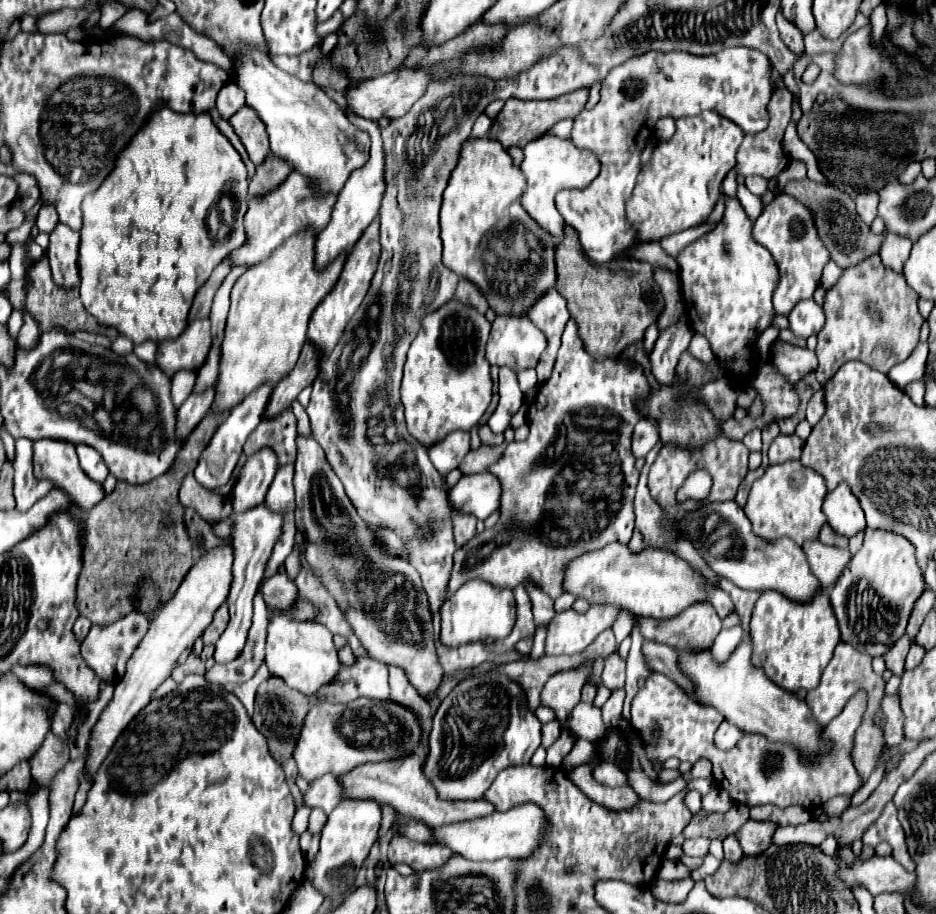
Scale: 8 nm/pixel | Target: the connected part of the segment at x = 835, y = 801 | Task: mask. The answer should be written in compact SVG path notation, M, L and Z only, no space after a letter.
M852 795L832 797L830 801L826 801L826 803L822 805L822 811L824 811L826 815L838 815L838 813L842 813L842 811L850 805L850 801L852 801Z

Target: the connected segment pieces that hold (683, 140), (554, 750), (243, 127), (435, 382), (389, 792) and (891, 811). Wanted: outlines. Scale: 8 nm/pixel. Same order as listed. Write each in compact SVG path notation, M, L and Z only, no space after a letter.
M712 111L700 113L696 117L676 119L674 137L658 143L650 163L640 171L634 193L626 205L628 223L636 227L640 241L660 241L662 237L670 233L678 233L678 231L684 231L688 227L694 227L706 221L716 201L720 199L720 187L722 187L726 173L736 165L736 151L742 143L742 137L744 133L740 133L740 129L732 125L732 121Z
M562 733L558 737L558 741L548 749L548 757L546 757L546 765L554 765L554 767L560 767L564 755L572 749L572 739L568 733Z
M244 105L240 111L236 111L230 117L230 123L232 123L234 131L240 135L246 151L250 153L250 159L258 165L260 165L260 161L266 161L266 157L270 153L268 133L266 133L260 117L256 117L256 111L248 109L248 105Z
M452 299L434 313L428 313L422 321L422 329L418 337L412 341L408 359L404 365L404 379L402 379L402 405L406 413L408 433L416 437L422 445L430 447L442 441L452 431L470 431L480 417L486 413L492 401L492 375L490 365L486 359L486 341L490 337L492 323L486 315L478 313L478 309L470 309L470 305L460 305L460 301Z
M422 751L420 755L414 753L400 761L380 761L380 763L366 763L344 777L340 777L344 791L348 797L356 799L374 799L378 803L392 805L402 815L418 817L430 827L436 825L452 825L456 821L470 821L472 817L486 817L488 813L494 813L496 807L486 799L476 801L444 801L436 795L436 789L428 783L428 779L422 773Z
M892 801L884 807L882 817L874 825L868 827L862 841L864 841L864 845L870 845L870 847L876 847L880 841L888 841L892 845L892 857L896 861L900 861L900 865L904 869L914 871L916 865L914 865L912 857L908 855L906 841L904 841L904 829L896 817L896 807L892 805Z

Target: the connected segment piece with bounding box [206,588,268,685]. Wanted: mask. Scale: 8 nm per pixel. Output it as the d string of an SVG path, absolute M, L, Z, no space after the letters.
M258 588L253 600L252 625L240 657L236 657L236 661L230 661L228 665L214 665L206 671L206 679L218 685L248 681L254 671L264 663L264 637L267 635L267 626L268 608Z

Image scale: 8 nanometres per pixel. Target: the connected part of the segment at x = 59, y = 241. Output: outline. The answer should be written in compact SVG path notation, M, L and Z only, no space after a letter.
M58 223L56 229L50 233L50 245L46 249L46 255L50 259L53 280L58 285L79 286L79 269L76 269L78 241L80 235L62 223Z

